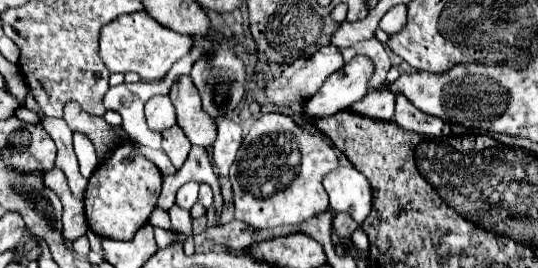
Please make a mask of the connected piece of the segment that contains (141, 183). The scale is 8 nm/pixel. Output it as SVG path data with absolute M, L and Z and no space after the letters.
M130 143L112 151L112 155L92 173L84 197L88 225L100 237L128 241L148 221L162 191L162 173L146 157L130 157Z

